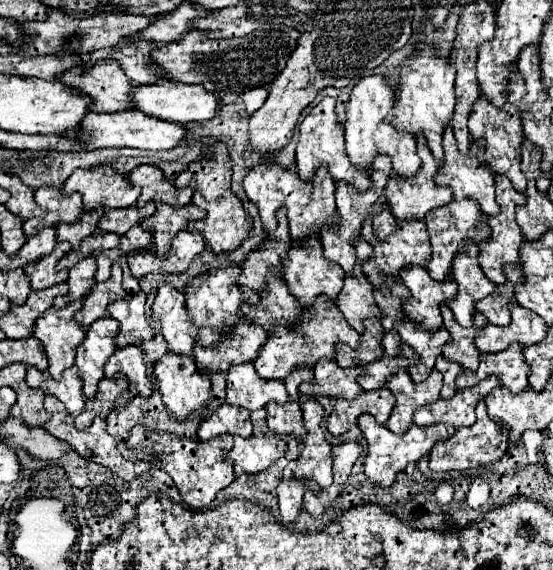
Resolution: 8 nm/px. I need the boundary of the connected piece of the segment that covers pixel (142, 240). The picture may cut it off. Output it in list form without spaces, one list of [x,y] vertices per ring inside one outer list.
[[[136,225],[134,229],[130,229],[128,233],[120,237],[120,251],[126,255],[136,253],[136,251],[152,251],[152,249],[154,249],[152,235],[144,231],[140,225]]]

